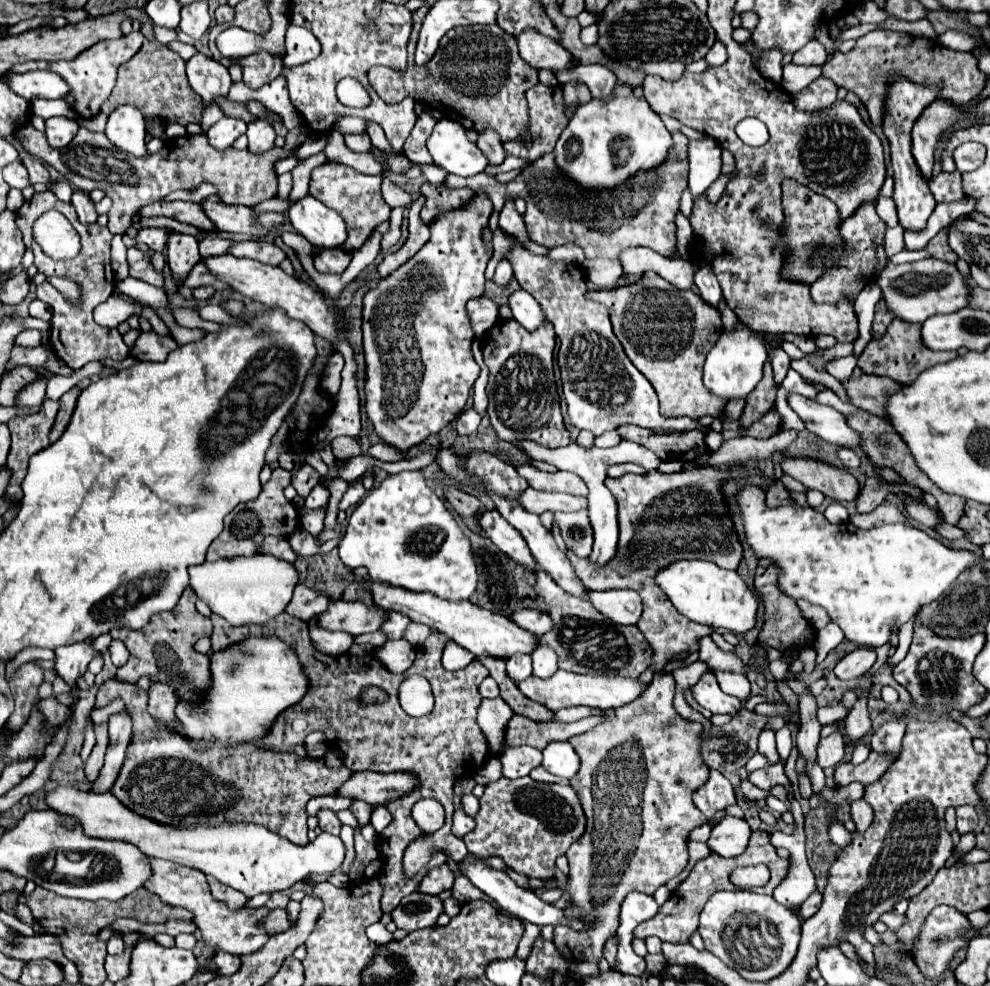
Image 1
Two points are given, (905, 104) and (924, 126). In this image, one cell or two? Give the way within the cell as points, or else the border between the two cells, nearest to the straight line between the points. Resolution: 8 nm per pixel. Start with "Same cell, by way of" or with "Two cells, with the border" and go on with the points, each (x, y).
Two cells, with the border (928, 180), (917, 169), (917, 164), (912, 154), (912, 128), (916, 118), (919, 118), (924, 108), (935, 100)

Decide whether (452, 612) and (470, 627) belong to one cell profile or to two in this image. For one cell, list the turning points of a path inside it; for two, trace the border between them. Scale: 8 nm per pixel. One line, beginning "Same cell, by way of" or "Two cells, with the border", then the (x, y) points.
Same cell, by way of (461, 620)

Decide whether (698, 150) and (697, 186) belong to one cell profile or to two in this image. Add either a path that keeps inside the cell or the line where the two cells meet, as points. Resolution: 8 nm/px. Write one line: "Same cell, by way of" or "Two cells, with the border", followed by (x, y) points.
Same cell, by way of (703, 168)

